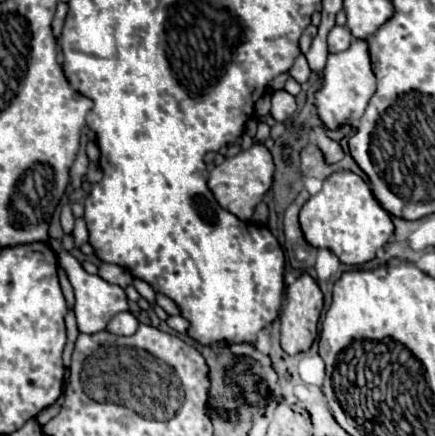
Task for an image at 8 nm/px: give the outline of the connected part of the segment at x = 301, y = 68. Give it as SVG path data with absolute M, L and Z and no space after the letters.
M299 55L299 57L295 59L293 67L289 69L289 75L291 75L299 85L303 85L303 83L307 83L307 81L309 81L311 69L309 69L309 65L307 65L307 61L305 61L305 57L303 57L303 55Z

